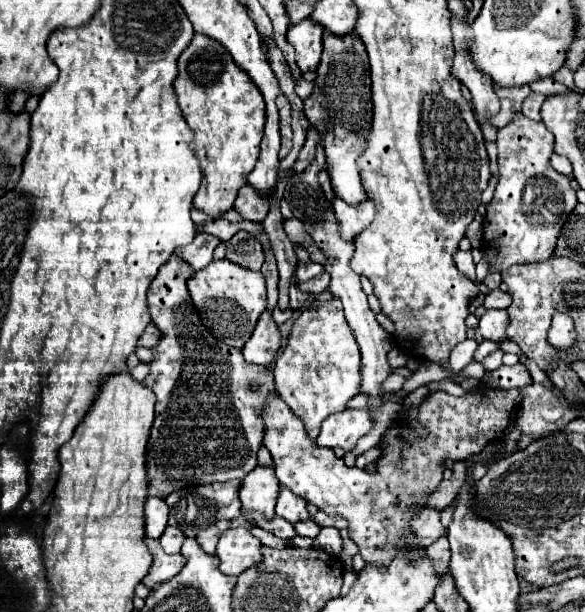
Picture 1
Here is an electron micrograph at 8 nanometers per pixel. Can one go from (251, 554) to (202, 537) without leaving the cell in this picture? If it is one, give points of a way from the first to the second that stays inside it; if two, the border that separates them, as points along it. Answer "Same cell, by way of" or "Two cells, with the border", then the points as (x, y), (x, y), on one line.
Two cells, with the border (216, 554), (216, 547), (219, 538), (221, 537), (221, 534), (224, 534), (227, 530), (230, 530), (232, 528)

